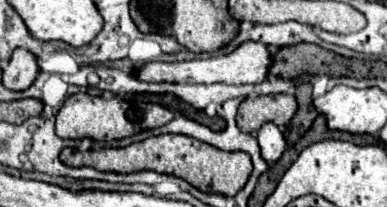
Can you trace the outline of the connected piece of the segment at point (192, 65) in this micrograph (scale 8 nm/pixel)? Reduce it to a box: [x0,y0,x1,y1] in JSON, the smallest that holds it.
[136,42,272,84]

